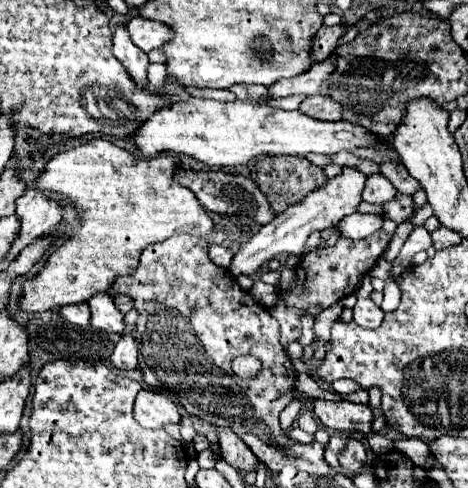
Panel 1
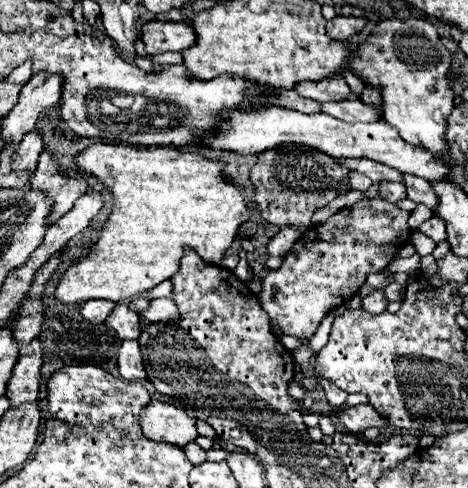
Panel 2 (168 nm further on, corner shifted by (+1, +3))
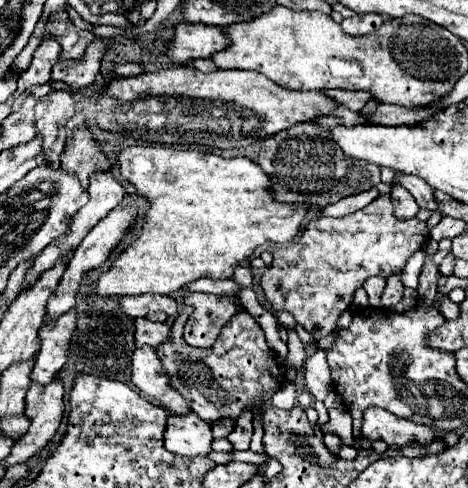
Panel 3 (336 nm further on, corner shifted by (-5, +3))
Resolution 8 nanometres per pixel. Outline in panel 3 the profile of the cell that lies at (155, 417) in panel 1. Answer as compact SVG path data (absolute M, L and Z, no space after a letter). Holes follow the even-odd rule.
M194 412L188 416L168 416L164 446L178 456L206 456L212 452L210 424Z

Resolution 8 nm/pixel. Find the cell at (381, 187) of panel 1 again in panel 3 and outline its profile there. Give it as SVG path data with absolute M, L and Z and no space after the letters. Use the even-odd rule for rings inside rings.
M394 186L390 196L392 196L392 204L394 204L394 216L398 220L408 220L418 214L420 208L418 208L416 200L410 196L410 192L406 192L404 186Z

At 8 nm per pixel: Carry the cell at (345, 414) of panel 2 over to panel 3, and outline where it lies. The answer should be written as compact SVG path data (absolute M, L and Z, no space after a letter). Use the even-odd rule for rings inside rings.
M368 408L364 412L362 434L372 442L382 440L388 446L398 446L398 448L408 444L428 446L430 442L436 440L436 430L432 426L398 418L382 408Z

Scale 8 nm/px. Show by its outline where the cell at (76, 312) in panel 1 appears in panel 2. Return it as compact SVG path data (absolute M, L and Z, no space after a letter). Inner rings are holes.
M88 300L80 306L80 314L84 320L88 320L90 324L102 324L108 316L108 312L112 312L116 304L110 300Z

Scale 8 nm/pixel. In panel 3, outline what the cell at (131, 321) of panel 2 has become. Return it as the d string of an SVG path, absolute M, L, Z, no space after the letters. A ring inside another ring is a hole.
M136 318L136 346L154 346L158 348L170 338L170 326L162 322L150 322L148 318Z

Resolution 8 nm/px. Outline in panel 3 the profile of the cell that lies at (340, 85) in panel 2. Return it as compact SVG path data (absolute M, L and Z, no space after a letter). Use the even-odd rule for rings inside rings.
M332 90L332 92L326 92L326 96L334 98L334 100L340 100L342 106L346 106L346 108L350 108L350 110L354 110L354 112L360 112L360 110L366 106L366 102L374 100L374 96L368 94L368 92L364 92L364 90L358 90L358 92Z

